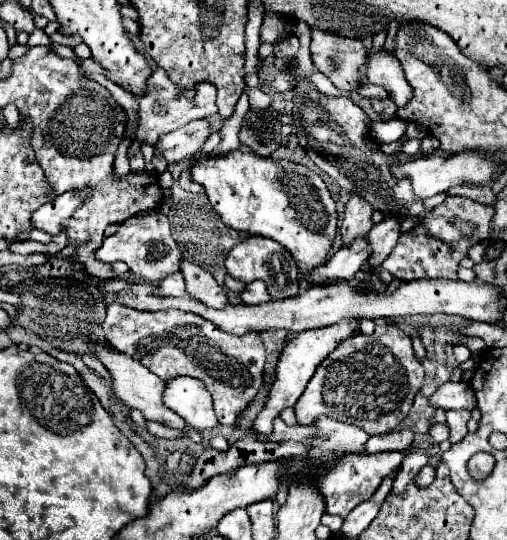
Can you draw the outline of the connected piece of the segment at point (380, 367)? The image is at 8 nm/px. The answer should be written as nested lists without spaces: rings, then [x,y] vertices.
[[[376,326],[374,334],[352,334],[322,360],[304,394],[294,406],[300,424],[314,424],[318,416],[330,416],[354,424],[368,434],[392,432],[410,412],[414,396],[422,388],[424,368],[414,358],[412,338],[394,326]]]

